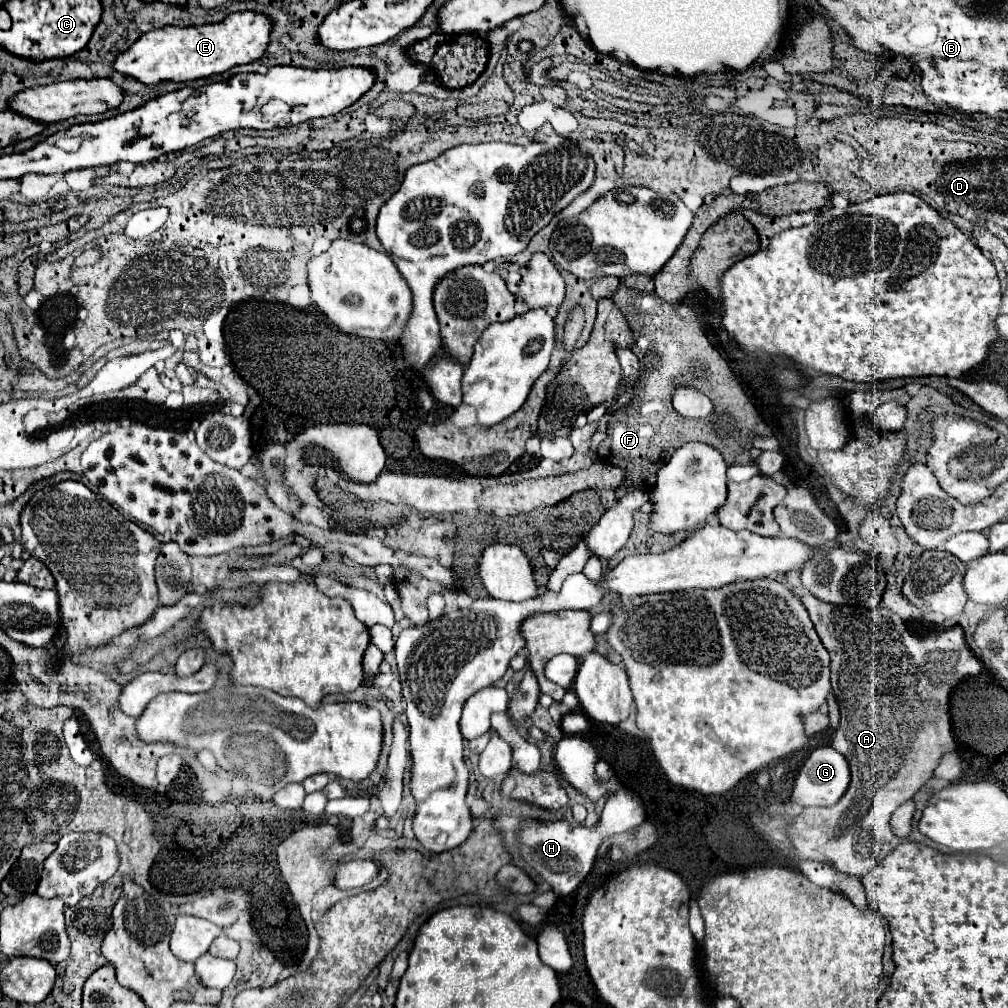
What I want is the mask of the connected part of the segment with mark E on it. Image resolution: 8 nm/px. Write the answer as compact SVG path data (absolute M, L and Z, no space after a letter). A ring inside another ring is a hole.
M253 10L233 12L217 24L163 26L159 30L147 32L129 50L125 50L125 54L117 56L117 64L113 64L113 68L145 84L157 84L163 80L185 82L205 78L211 74L221 74L235 64L247 64L263 58L271 42L271 30L271 18Z

